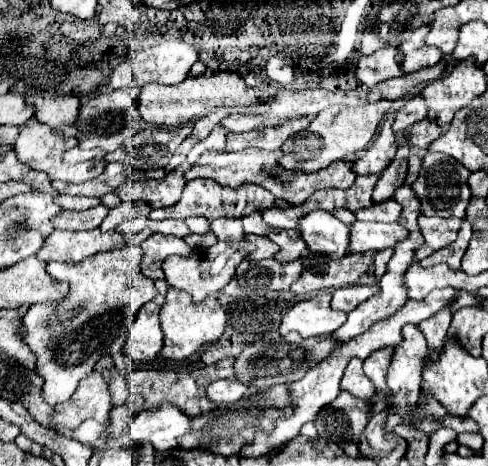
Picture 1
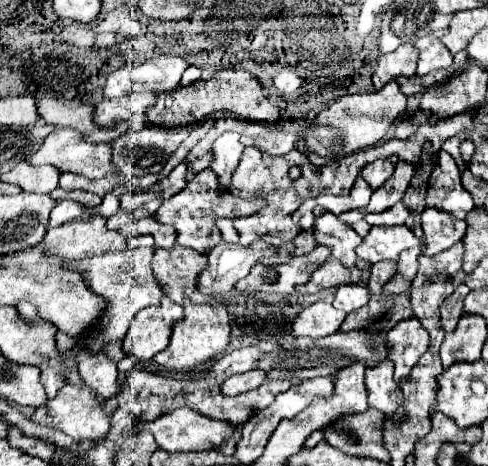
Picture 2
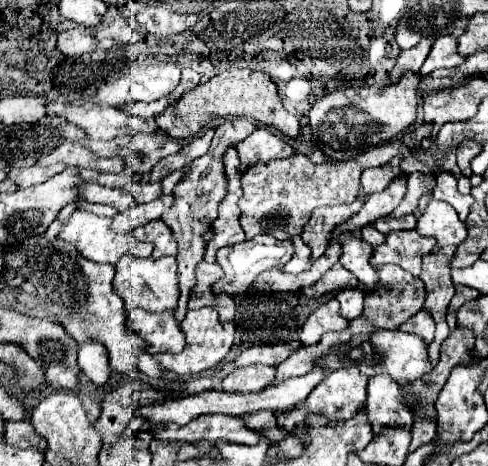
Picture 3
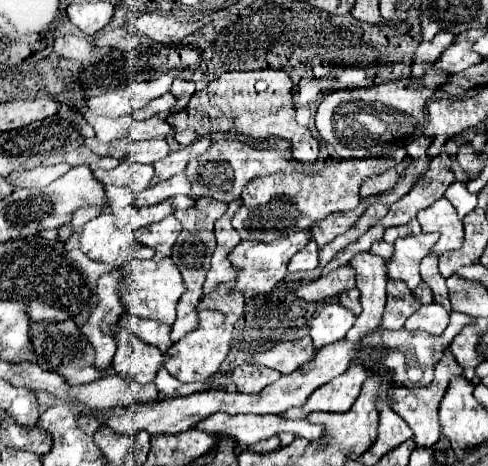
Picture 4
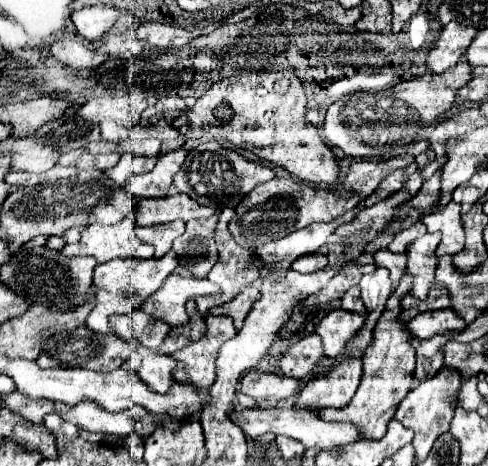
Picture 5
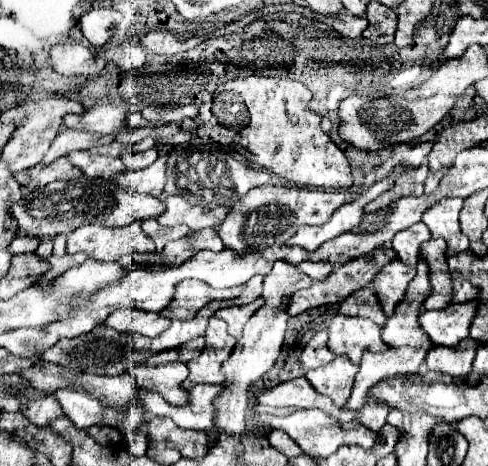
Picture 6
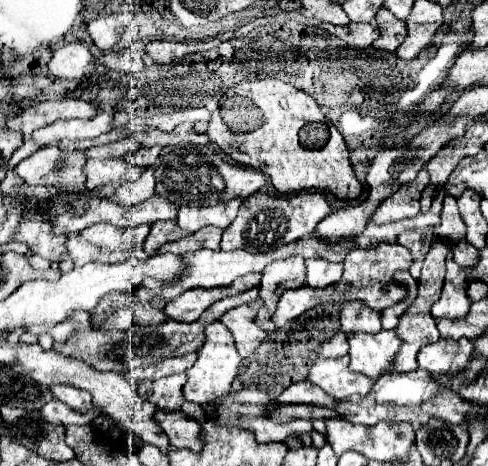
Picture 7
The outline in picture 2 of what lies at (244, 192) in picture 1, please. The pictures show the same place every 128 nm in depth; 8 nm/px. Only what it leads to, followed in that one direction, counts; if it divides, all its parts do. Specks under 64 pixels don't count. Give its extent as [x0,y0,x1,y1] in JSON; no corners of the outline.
[155,170,262,254]

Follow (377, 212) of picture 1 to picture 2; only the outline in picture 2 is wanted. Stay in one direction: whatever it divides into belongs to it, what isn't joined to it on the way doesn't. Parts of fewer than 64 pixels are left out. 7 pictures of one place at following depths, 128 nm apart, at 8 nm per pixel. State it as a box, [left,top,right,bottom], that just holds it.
[364,202,410,226]

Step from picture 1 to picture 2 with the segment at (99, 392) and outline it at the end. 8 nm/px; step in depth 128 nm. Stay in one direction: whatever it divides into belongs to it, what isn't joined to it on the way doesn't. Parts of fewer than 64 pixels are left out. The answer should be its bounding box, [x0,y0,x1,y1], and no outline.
[32,384,110,442]

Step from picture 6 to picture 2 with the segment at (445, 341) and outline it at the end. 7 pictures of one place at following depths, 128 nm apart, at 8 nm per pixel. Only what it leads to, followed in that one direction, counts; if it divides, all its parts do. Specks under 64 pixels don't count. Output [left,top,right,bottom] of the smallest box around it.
[386,318,428,380]

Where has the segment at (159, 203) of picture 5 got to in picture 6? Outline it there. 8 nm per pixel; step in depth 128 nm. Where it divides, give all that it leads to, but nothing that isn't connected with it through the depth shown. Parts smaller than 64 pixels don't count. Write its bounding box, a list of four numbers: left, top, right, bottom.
[158,196,230,230]

